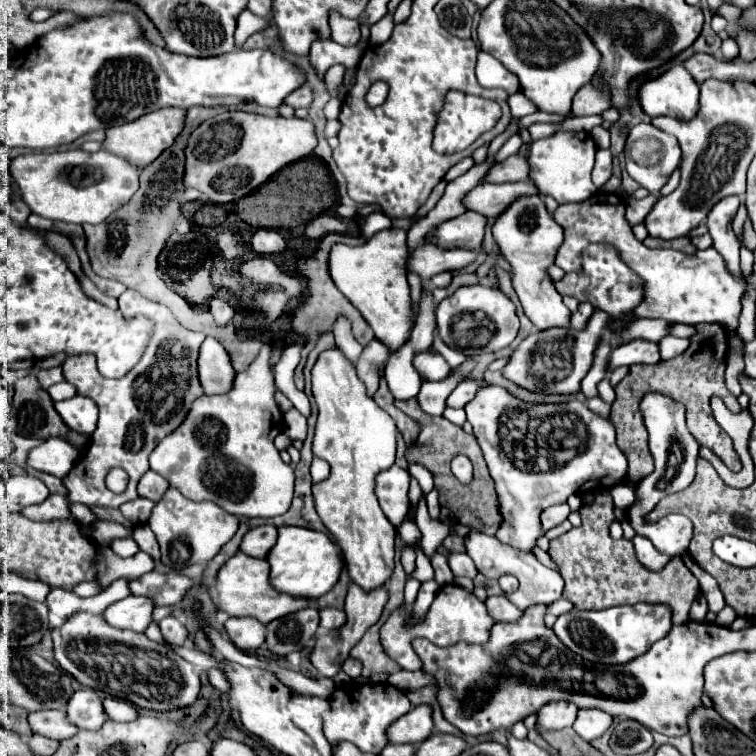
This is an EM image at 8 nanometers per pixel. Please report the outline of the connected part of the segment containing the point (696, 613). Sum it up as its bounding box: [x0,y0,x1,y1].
[691,595,707,621]

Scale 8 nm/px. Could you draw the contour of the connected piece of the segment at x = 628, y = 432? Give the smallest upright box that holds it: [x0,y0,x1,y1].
[609,323,742,483]

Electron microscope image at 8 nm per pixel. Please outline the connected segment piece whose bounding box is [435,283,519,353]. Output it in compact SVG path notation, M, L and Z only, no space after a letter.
M477 283L477 285L465 285L461 289L457 289L451 297L443 299L437 309L435 309L435 317L437 317L437 329L439 329L439 337L451 345L451 319L459 313L459 311L485 311L485 315L497 325L497 331L493 335L493 339L485 345L485 353L495 353L503 347L507 347L515 337L517 337L517 331L519 331L519 317L515 313L515 305L513 301L501 293L499 289L493 289L491 285L487 283Z

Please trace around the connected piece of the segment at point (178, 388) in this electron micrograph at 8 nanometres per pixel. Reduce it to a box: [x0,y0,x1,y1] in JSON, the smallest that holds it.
[61,289,205,507]

